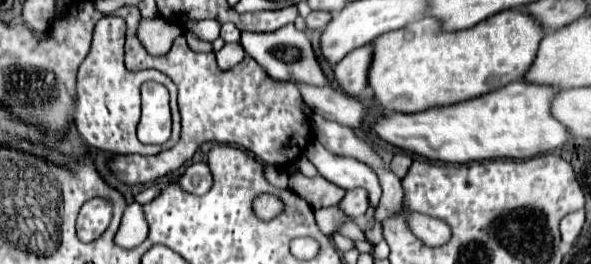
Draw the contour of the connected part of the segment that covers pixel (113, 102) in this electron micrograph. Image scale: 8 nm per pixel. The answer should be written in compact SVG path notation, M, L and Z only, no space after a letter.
M103 17L97 25L95 25L95 35L93 35L93 45L89 55L85 57L85 61L81 63L81 69L77 73L77 93L75 93L75 111L73 111L73 119L75 119L75 127L79 137L83 139L85 145L94 147L103 152L129 155L140 154L139 151L163 151L161 145L143 145L137 139L137 123L139 123L139 89L145 81L159 81L165 83L165 87L169 89L170 109L173 121L173 113L179 113L177 102L177 85L163 73L155 71L155 69L147 69L147 71L129 71L125 69L123 63L123 43L125 43L125 23L119 17Z

